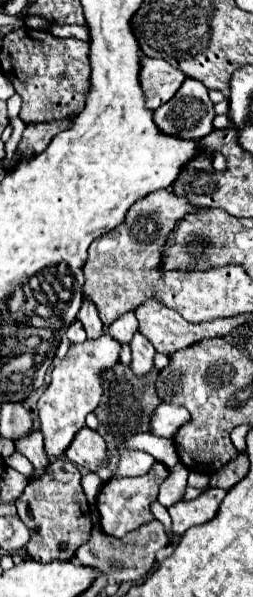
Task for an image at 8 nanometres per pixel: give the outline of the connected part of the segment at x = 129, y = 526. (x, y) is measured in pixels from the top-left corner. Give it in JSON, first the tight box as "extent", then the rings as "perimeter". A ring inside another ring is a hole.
{"extent":[98,462,168,536],"perimeter":[[[156,462],[148,474],[138,478],[120,478],[120,480],[108,480],[100,494],[98,494],[98,510],[100,510],[100,526],[110,536],[126,536],[128,532],[140,528],[146,522],[154,520],[154,514],[150,512],[150,504],[158,498],[158,488],[166,480],[168,468],[160,462]]]}

